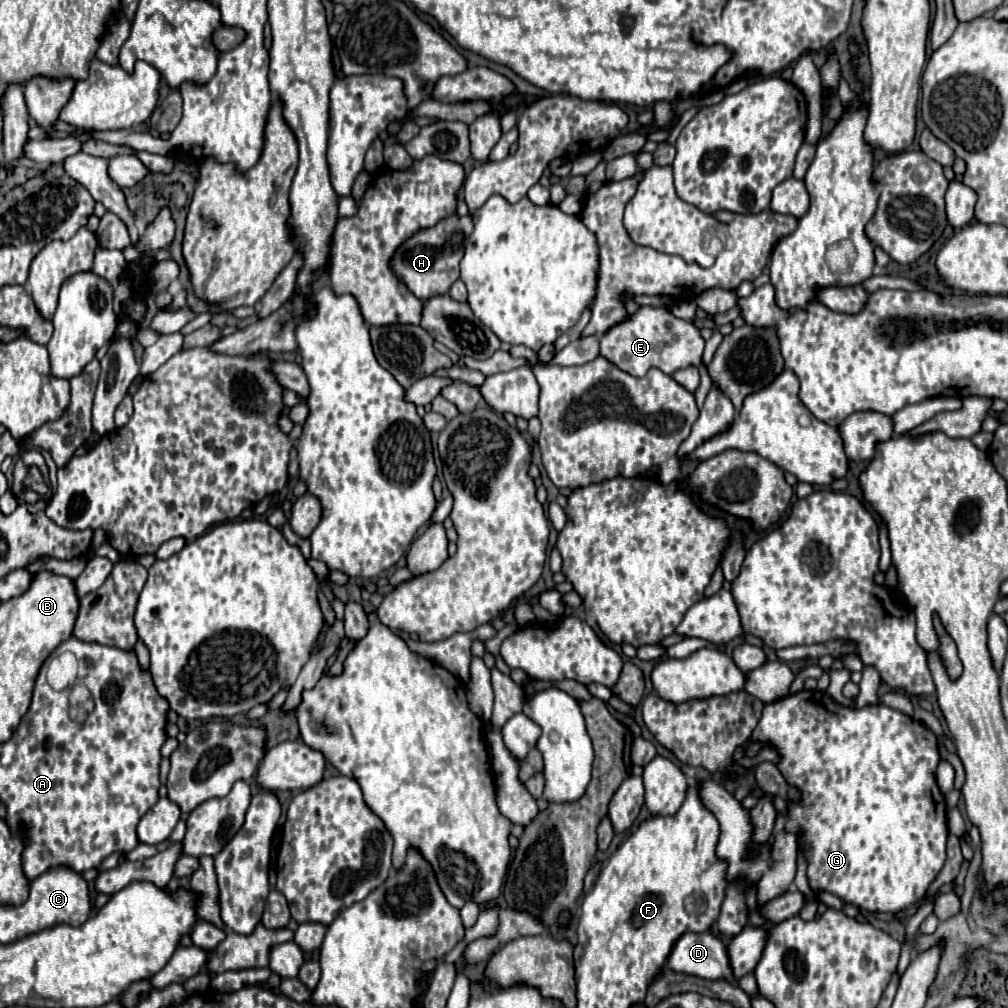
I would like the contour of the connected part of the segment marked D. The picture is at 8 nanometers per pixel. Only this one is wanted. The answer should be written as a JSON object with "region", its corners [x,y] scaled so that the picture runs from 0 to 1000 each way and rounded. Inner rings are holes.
{"region":[[[704,924],[679,926],[667,939],[661,959],[673,965],[696,969],[696,971],[722,971],[728,973],[720,938]]]}

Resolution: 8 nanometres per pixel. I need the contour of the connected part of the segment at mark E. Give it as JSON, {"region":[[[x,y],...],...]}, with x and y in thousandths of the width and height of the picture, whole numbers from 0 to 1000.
{"region":[[[637,303],[629,313],[623,313],[595,334],[595,352],[629,374],[641,372],[641,368],[647,364],[659,368],[661,372],[667,372],[673,366],[694,364],[696,350],[698,336],[688,320],[669,314],[659,305]]]}

